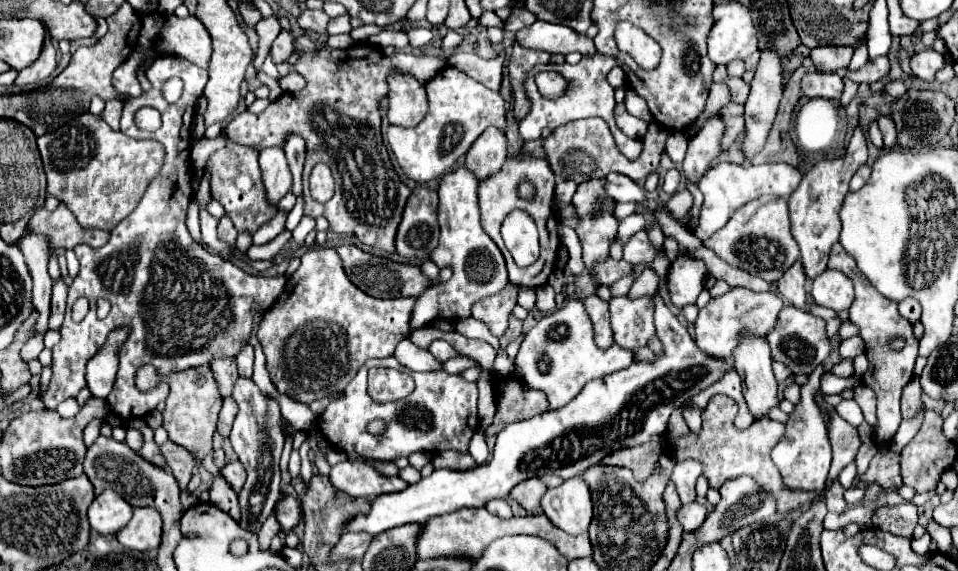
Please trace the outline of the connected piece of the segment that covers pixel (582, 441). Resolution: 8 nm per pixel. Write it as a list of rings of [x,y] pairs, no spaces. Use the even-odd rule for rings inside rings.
[[[659,292],[653,296],[653,306],[655,328],[665,346],[665,356],[657,358],[653,364],[633,362],[629,368],[591,380],[569,404],[557,410],[547,410],[529,420],[509,424],[497,434],[495,456],[481,466],[469,470],[441,468],[401,492],[375,496],[371,500],[369,514],[357,514],[345,522],[341,536],[351,532],[377,536],[385,530],[415,522],[421,524],[433,516],[449,514],[459,508],[485,506],[491,498],[507,498],[523,480],[545,474],[557,474],[567,480],[579,476],[589,466],[599,464],[607,454],[623,446],[661,440],[667,432],[667,420],[673,408],[713,384],[731,366],[727,362],[713,362],[713,358],[705,358],[705,354],[697,350],[687,328],[671,314]]]

